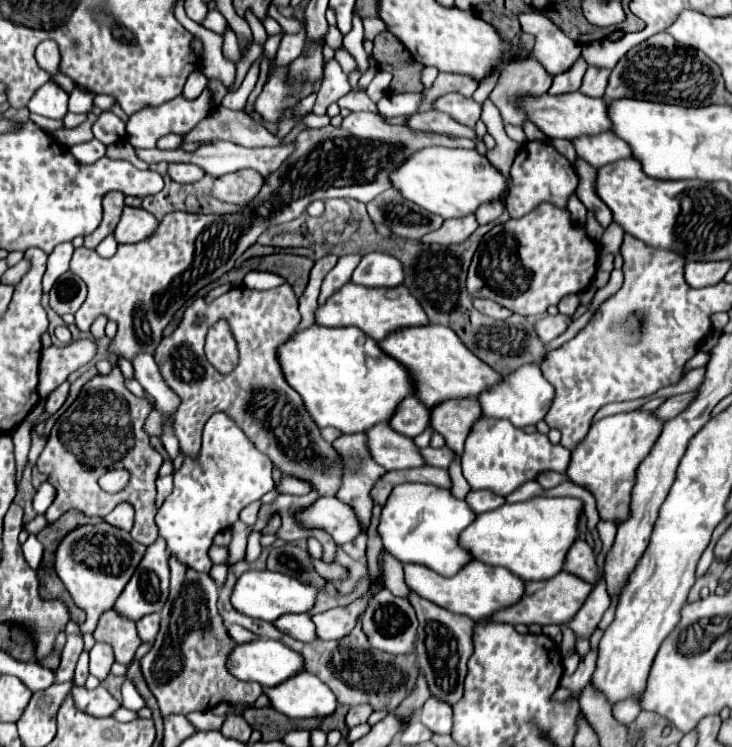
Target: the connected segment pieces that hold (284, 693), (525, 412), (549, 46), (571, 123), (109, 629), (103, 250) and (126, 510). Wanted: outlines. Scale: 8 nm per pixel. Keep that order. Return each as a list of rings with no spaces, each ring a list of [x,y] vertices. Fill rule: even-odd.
[[[302,671],[294,679],[286,679],[286,683],[278,687],[266,687],[264,695],[268,695],[276,711],[294,719],[326,717],[338,707],[334,693],[308,671]]]
[[[526,363],[526,367],[518,367],[518,371],[504,375],[494,387],[488,387],[486,391],[482,391],[482,395],[478,395],[478,401],[482,403],[482,413],[486,417],[510,419],[516,427],[536,425],[540,419],[544,419],[552,399],[554,387],[544,379],[540,363]]]
[[[536,9],[532,15],[532,35],[536,37],[536,45],[530,53],[530,57],[536,57],[550,75],[564,73],[572,67],[572,63],[580,55],[580,45],[574,43],[570,37],[566,37],[558,25],[554,25],[546,15]],[[536,15],[536,21],[534,21]]]
[[[564,93],[564,95],[540,95],[540,97],[522,97],[516,103],[524,113],[526,119],[532,121],[546,137],[562,137],[562,139],[576,139],[580,135],[598,135],[604,131],[610,131],[612,123],[608,119],[608,103],[606,99],[594,99],[588,95],[576,93]]]
[[[114,609],[100,615],[94,639],[100,643],[108,643],[114,649],[114,659],[124,665],[134,659],[134,653],[142,643],[136,633],[136,623],[120,617]]]
[[[108,235],[108,237],[96,247],[96,253],[98,253],[100,257],[112,257],[112,255],[116,253],[116,247],[118,247],[116,239],[114,239],[112,235]]]
[[[120,503],[110,515],[104,517],[104,521],[110,523],[112,527],[130,531],[132,529],[132,523],[134,523],[134,509],[130,509],[128,503]]]

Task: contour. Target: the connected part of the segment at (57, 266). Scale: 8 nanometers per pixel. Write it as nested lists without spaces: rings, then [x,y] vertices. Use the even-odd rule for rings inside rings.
[[[60,243],[50,255],[48,255],[48,263],[46,263],[46,273],[42,277],[42,289],[44,293],[50,291],[50,287],[54,285],[54,281],[68,271],[68,263],[70,263],[70,257],[74,253],[74,247],[72,243]]]

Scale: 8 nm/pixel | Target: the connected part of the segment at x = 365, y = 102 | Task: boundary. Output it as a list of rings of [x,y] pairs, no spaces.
[[[354,91],[352,95],[342,97],[338,103],[340,103],[340,107],[348,107],[348,109],[364,109],[364,111],[370,111],[370,113],[380,115],[376,103],[370,101],[370,97],[368,97],[366,93],[358,93],[358,91]]]

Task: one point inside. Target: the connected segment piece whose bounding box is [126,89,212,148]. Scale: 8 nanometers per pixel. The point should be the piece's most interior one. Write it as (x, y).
(179, 116)

